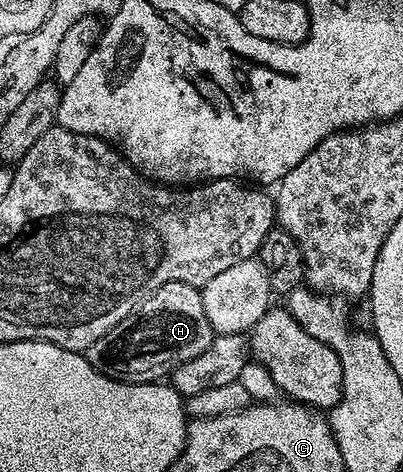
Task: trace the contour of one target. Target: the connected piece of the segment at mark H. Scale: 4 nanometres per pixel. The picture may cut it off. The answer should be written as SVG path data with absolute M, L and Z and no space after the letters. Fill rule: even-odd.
M167 283L148 294L107 335L95 339L83 355L95 371L107 375L109 380L142 386L156 382L156 377L164 373L166 376L179 363L187 363L187 359L195 359L195 355L207 351L214 336L207 313L203 311L200 288L187 283Z

